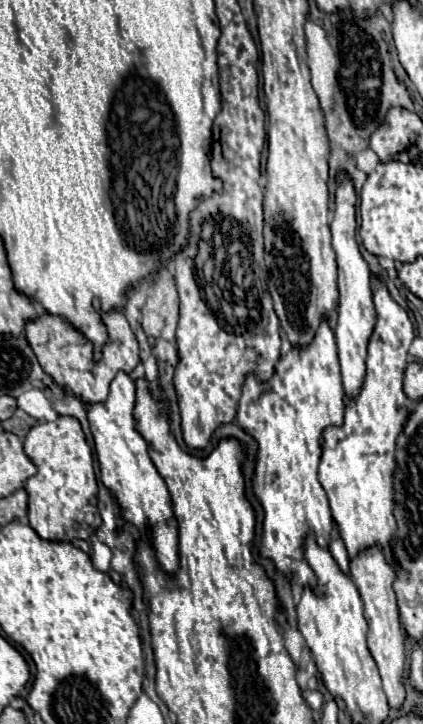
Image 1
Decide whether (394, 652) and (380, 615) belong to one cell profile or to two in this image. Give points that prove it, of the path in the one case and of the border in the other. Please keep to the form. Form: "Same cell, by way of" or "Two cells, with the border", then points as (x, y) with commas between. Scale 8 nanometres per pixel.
Same cell, by way of (389, 633)

